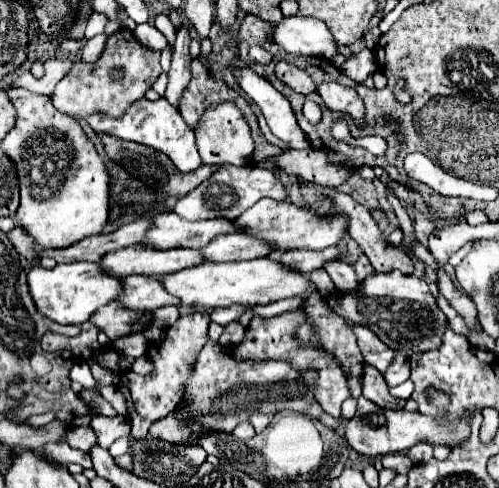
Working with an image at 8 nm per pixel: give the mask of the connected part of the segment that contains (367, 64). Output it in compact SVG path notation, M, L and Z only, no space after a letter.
M364 47L360 53L354 53L350 59L346 59L346 63L342 65L342 73L350 79L354 79L356 83L364 83L364 79L378 69L378 61L374 57L374 51Z

